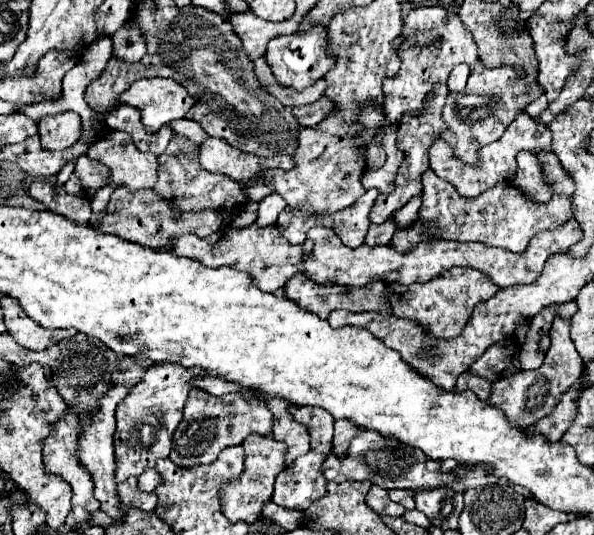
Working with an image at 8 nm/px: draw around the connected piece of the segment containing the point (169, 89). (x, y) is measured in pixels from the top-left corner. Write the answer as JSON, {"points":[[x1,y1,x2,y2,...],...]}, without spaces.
{"points":[[139,79,121,95,121,103,137,107,143,113,145,131,153,133,161,125,185,117,195,99,173,79]]}

